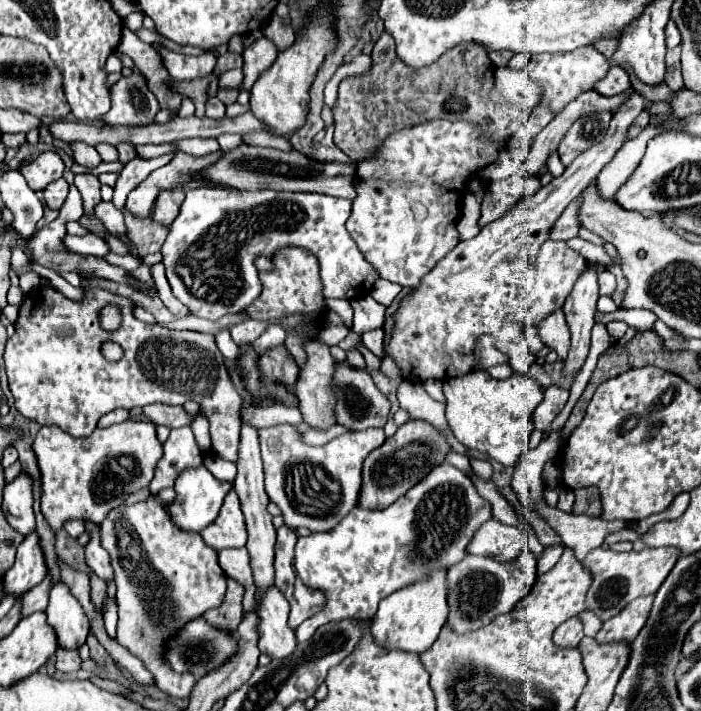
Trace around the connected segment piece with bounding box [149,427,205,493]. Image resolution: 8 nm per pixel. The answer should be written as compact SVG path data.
M191 427L173 429L163 443L163 457L157 461L155 477L149 485L151 493L159 493L165 487L173 487L177 475L187 467L199 467L203 463L203 451L193 441Z

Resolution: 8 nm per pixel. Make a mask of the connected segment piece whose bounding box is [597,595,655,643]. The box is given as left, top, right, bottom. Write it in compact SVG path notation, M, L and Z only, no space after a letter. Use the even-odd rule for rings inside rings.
M653 595L633 599L621 613L617 613L617 617L611 617L609 621L603 623L601 631L597 633L597 641L621 639L621 641L631 643L637 637L637 633L643 629L649 617L653 599L655 599Z

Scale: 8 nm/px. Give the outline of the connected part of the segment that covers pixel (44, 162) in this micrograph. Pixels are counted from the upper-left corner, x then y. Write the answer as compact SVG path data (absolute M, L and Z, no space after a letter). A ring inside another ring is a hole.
M45 151L35 161L21 165L19 171L23 173L23 177L27 179L27 185L33 191L43 191L45 185L49 185L51 181L57 181L63 175L63 161L57 153Z

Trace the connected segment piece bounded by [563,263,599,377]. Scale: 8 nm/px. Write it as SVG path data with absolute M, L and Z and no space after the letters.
M587 263L587 273L581 273L581 279L577 279L573 293L563 305L563 313L571 333L571 351L569 359L565 361L567 377L575 377L587 359L591 327L595 325L595 303L599 297L597 291L597 273L593 269L593 263Z

